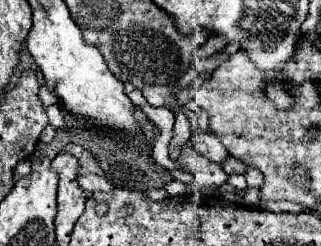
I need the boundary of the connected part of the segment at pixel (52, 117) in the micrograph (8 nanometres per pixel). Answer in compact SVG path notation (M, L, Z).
M57 104L47 107L46 113L49 119L49 123L57 130L61 130L66 126L66 120L63 118L61 111Z

